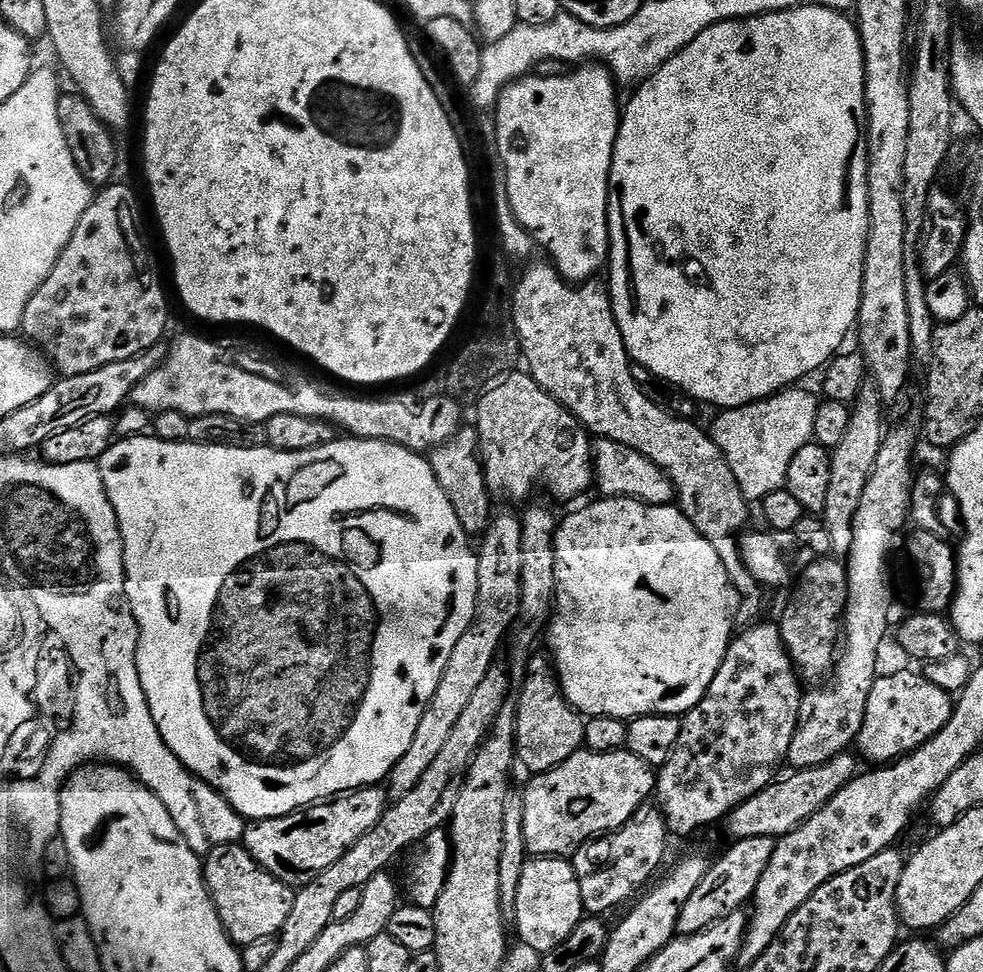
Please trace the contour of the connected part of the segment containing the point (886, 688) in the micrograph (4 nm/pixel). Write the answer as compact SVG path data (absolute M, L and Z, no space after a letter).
M919 671L892 672L889 676L877 675L874 686L870 686L870 698L866 702L866 714L858 737L858 749L861 752L859 755L873 760L871 763L876 766L899 760L934 738L934 734L938 734L938 730L942 730L942 726L946 726L946 722L952 717L953 707L954 700L950 693L934 686L934 682L930 682Z

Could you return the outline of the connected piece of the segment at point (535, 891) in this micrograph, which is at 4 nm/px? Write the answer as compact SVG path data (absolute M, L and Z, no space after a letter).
M541 856L529 859L522 870L516 899L516 932L520 940L536 954L554 950L558 942L566 942L566 937L578 922L584 919L584 899L575 870L567 859Z

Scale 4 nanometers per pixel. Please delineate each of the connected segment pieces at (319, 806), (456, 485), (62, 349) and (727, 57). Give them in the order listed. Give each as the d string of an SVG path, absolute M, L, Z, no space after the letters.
M383 787L353 790L331 802L317 802L285 816L249 823L242 843L264 868L289 868L292 872L315 874L326 870L326 866L334 866L334 862L338 862L338 858L342 858L342 854L346 854L346 850L350 850L362 834L369 832L380 821L389 806L390 796Z
M462 426L446 442L433 448L430 463L442 490L451 498L454 512L458 514L458 520L468 531L469 537L476 538L487 532L494 515L493 497L489 493L488 481L484 476L484 465L480 458L480 436L475 427Z
M109 183L95 193L70 242L66 242L58 262L54 262L54 270L50 270L46 282L42 282L34 298L30 298L20 323L23 335L48 357L61 377L90 374L90 370L98 370L98 366L134 358L134 354L157 347L168 328L168 300L140 237L140 208L136 205L136 196L126 185L116 183Z
M802 6L781 12L767 12L761 16L747 16L745 20L723 20L698 34L690 46L678 50L674 58L667 60L652 76L635 89L629 104L625 103L620 118L620 129L614 146L614 158L610 166L610 182L608 183L608 243L610 245L610 269L612 268L612 284L610 295L614 318L618 322L618 330L622 330L622 342L626 346L629 357L635 363L646 366L658 378L669 380L675 388L681 388L693 400L701 405L713 404L716 410L741 408L764 400L768 396L784 391L804 382L811 372L819 373L824 365L845 347L844 339L848 331L857 327L860 318L860 299L862 298L862 274L866 258L866 242L870 226L870 202L868 201L868 103L866 102L867 68L864 61L864 50L860 41L859 27L843 12L822 6Z

